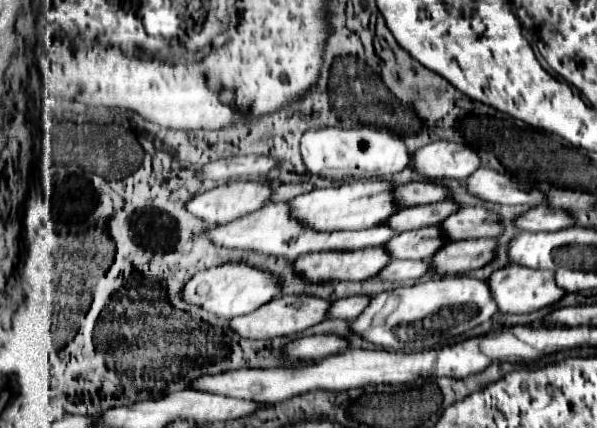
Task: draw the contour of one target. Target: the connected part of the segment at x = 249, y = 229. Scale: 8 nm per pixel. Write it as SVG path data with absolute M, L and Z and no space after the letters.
M269 202L265 208L239 218L231 224L217 226L209 230L209 238L219 244L219 246L229 246L229 248L241 248L241 250L259 250L265 254L273 256L285 256L285 258L297 258L307 252L319 252L319 250L359 250L359 246L383 246L391 238L399 234L393 228L387 226L377 226L371 230L361 230L361 232L319 232L319 230L307 230L307 226L299 226L295 218L291 218L291 210L287 210L285 204L275 204Z

